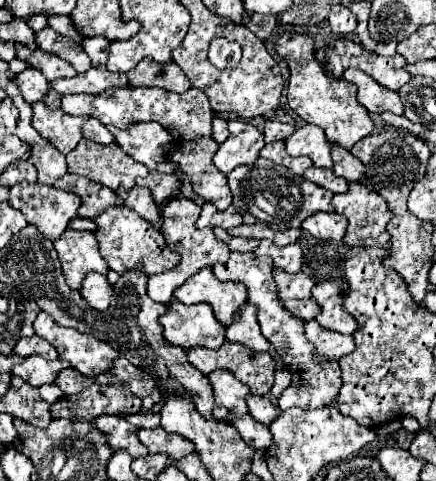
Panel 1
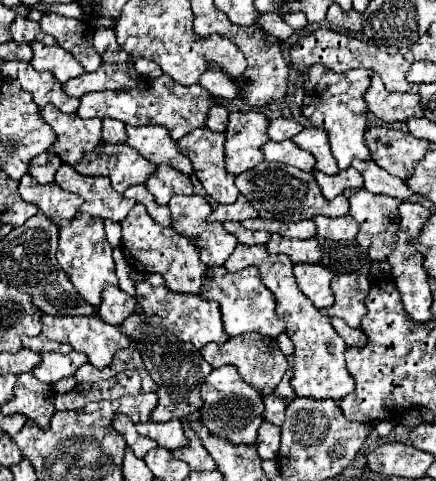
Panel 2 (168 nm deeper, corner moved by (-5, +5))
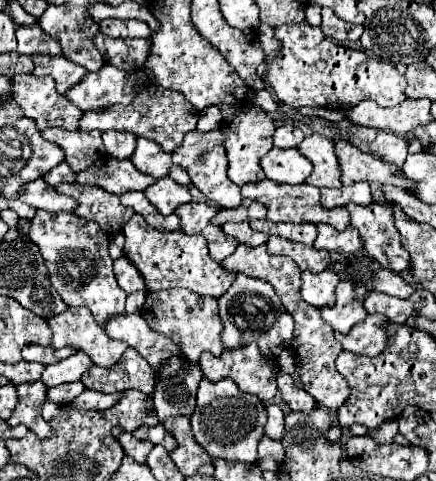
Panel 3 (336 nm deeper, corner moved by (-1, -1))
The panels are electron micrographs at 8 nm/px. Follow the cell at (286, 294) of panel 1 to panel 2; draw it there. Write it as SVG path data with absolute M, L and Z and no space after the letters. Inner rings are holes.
M295 264L295 278L303 294L317 306L317 308L327 308L333 304L335 296L329 286L333 272L319 266L319 264Z

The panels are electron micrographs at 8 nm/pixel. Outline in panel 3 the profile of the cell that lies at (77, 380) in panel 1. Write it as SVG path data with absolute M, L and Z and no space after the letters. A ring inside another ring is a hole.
M127 348L115 366L111 368L91 366L91 370L81 376L81 382L85 388L93 388L97 392L117 392L129 388L139 390L137 386L141 386L139 392L151 394L155 384L155 374L151 366L145 362L145 358L137 354L137 350Z

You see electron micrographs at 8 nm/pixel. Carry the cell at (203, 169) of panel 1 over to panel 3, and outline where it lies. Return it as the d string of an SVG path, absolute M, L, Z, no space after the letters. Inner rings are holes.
M193 130L185 134L183 144L173 152L173 164L181 166L191 176L191 182L205 194L205 198L211 204L215 204L217 208L237 208L241 204L241 194L239 194L239 186L235 186L227 178L227 156L223 142L225 138L221 130L213 130L213 132Z

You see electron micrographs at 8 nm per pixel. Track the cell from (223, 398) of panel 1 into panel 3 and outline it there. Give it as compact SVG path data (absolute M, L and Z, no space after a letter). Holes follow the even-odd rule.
M209 378L201 380L197 390L197 408L191 416L191 428L195 440L207 450L209 456L255 464L257 444L263 436L265 422L267 422L265 404L257 396L237 390L237 384L231 382L231 378L223 378L217 382Z

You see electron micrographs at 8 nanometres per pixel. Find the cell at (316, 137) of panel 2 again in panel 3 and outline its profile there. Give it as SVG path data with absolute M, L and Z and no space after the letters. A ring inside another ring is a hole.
M311 134L307 136L297 150L311 160L313 172L307 178L307 184L317 186L317 188L339 188L341 186L341 172L339 172L339 162L333 150L333 140L321 136L321 134Z

